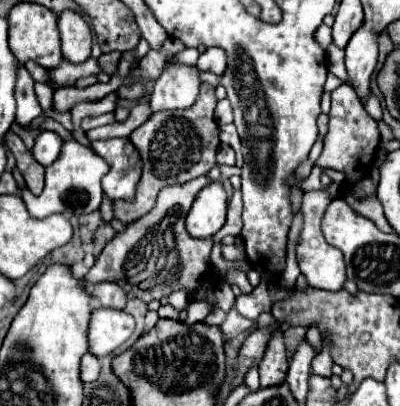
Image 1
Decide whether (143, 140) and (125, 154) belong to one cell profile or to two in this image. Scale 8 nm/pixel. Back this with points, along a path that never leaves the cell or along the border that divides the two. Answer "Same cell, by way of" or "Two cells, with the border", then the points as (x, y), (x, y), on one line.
Two cells, with the border (111, 200), (122, 200), (125, 202), (133, 202), (135, 200), (137, 186), (142, 176), (143, 161), (130, 138)

